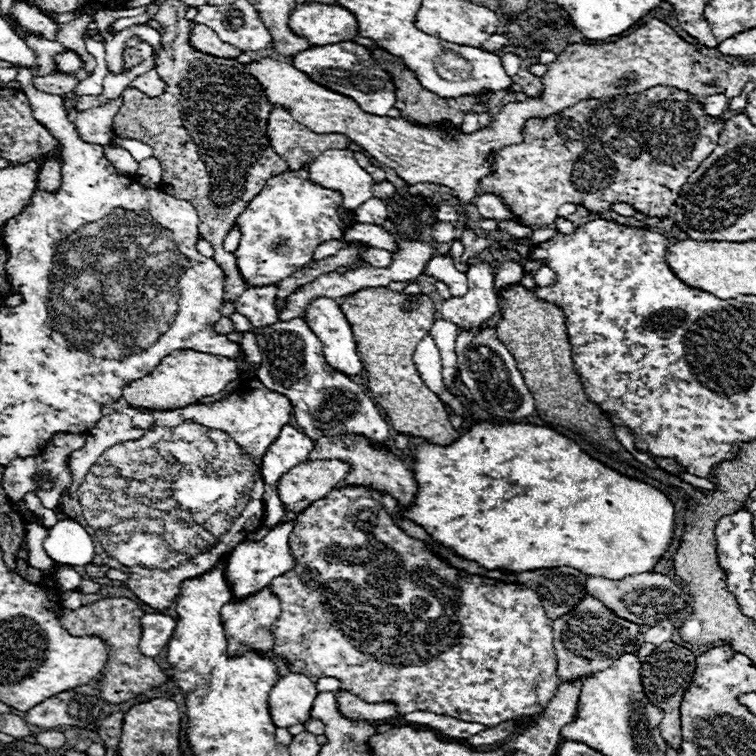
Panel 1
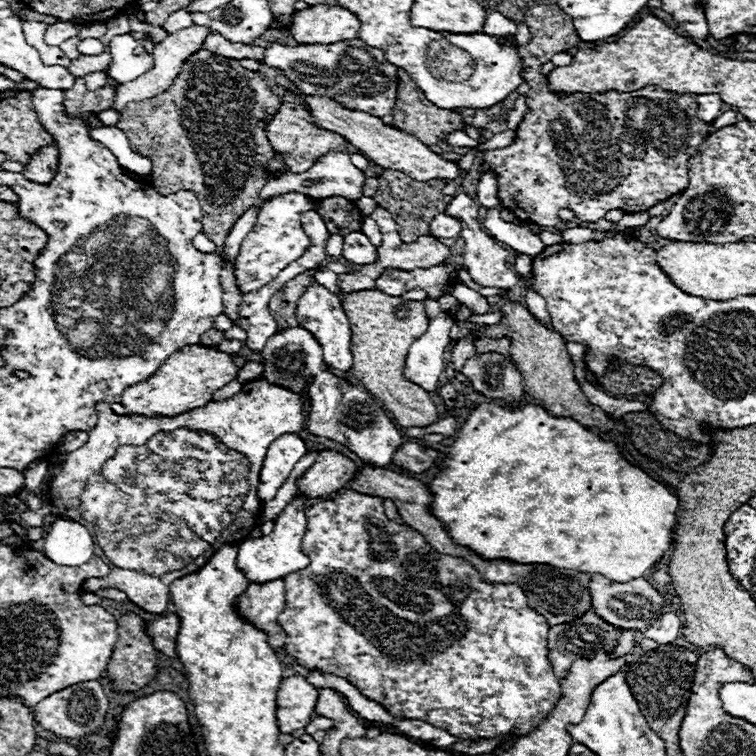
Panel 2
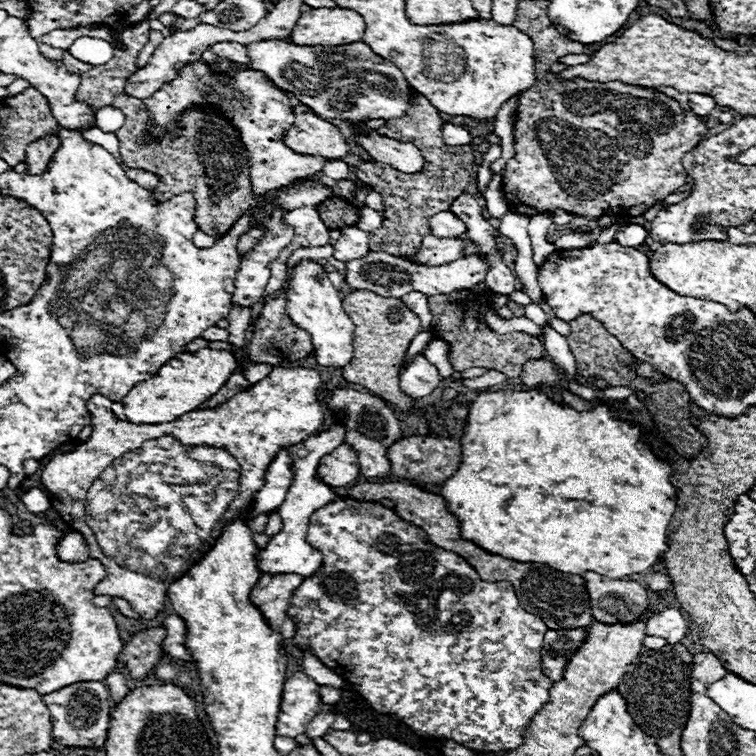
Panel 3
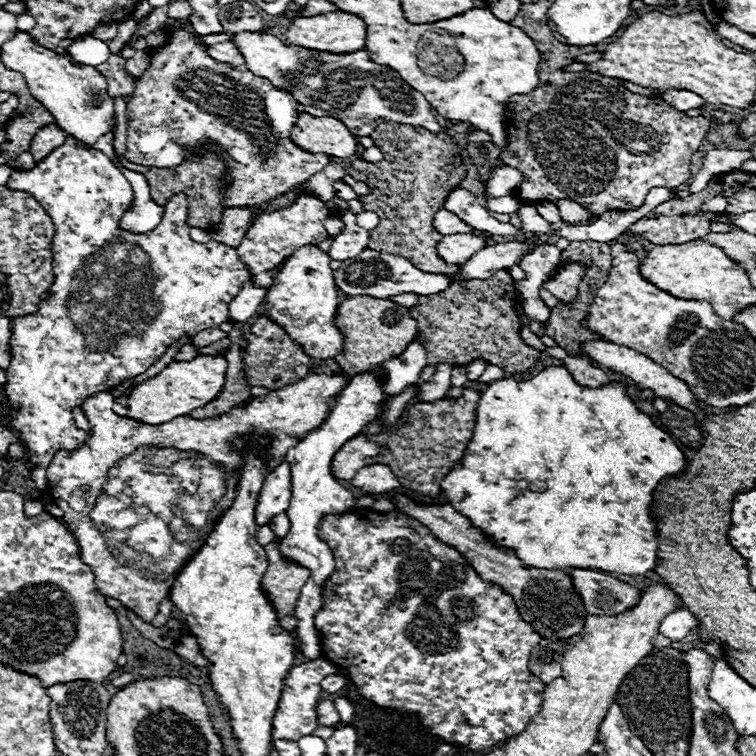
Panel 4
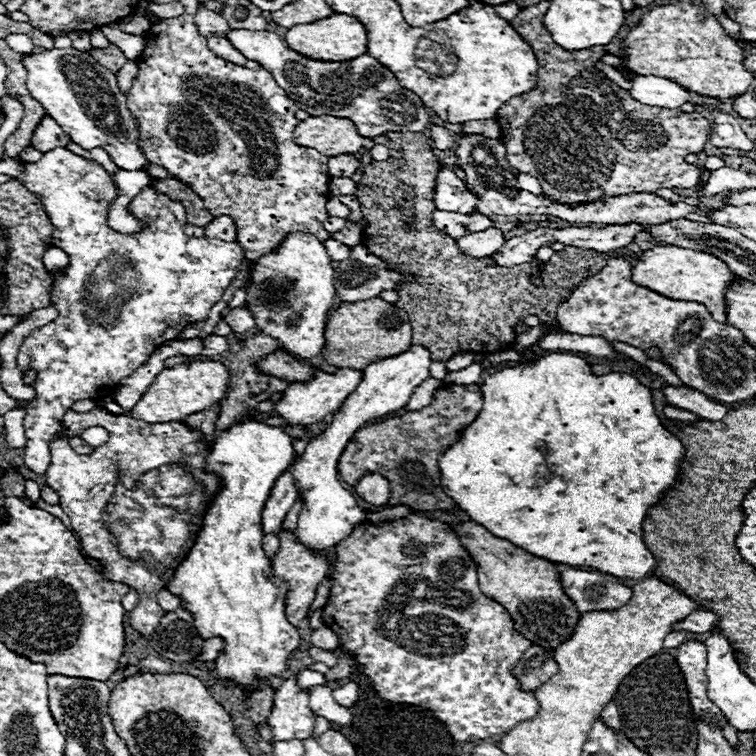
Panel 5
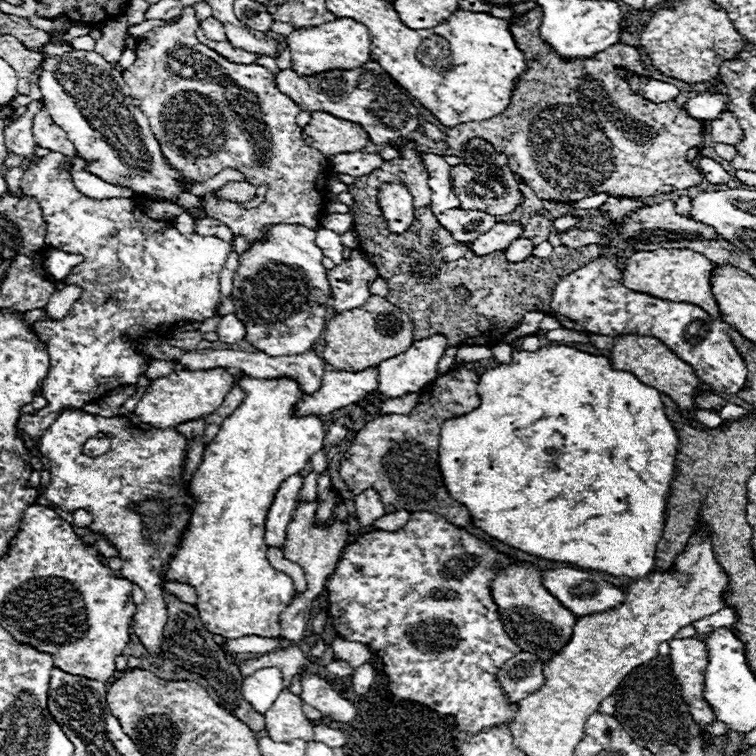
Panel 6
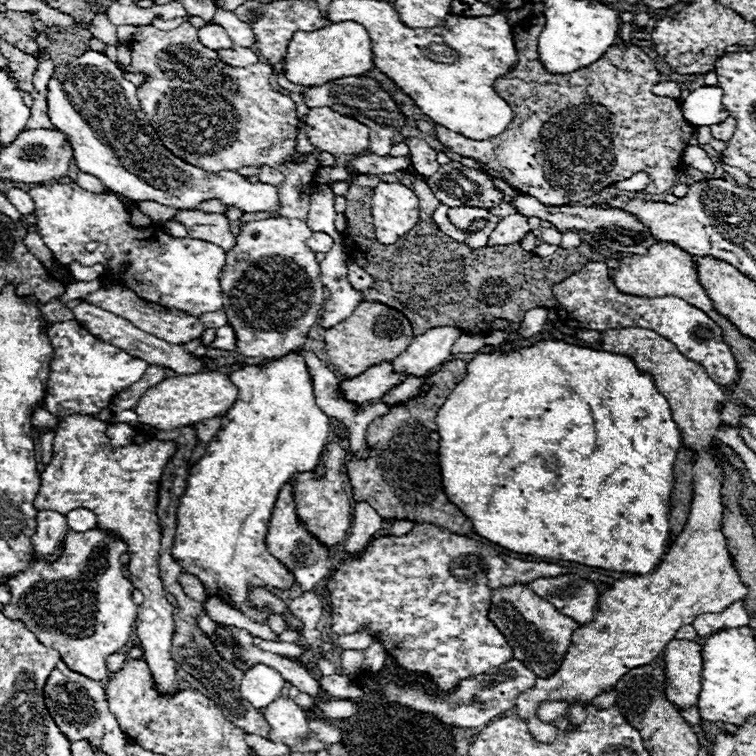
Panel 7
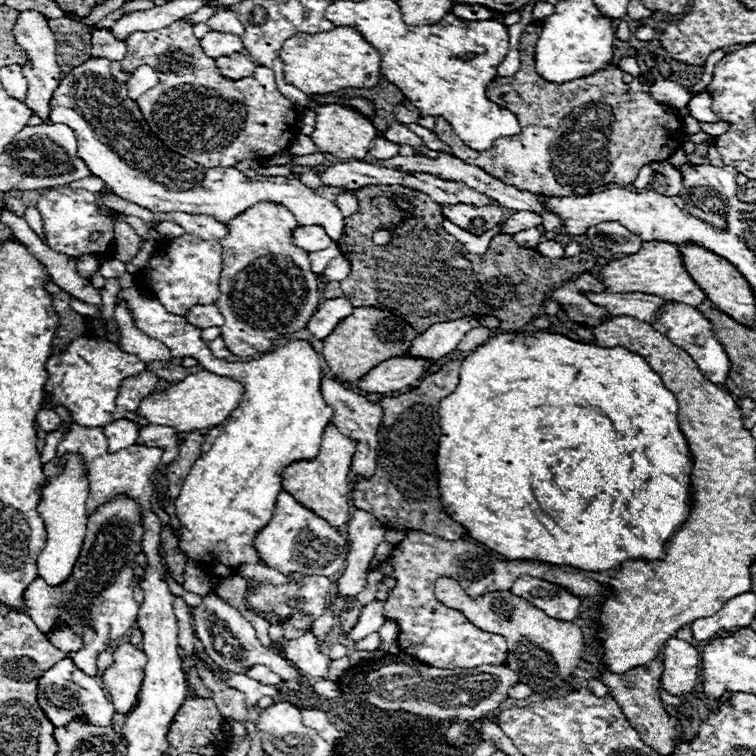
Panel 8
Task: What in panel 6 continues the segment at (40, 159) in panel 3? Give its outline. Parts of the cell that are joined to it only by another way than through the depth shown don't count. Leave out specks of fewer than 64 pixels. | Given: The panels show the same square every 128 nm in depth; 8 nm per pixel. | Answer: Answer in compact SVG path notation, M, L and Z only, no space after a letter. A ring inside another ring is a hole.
M42 108L34 120L32 120L32 132L34 132L34 140L38 146L48 148L52 152L60 152L66 156L66 164L68 164L68 172L72 170L72 160L76 156L76 150L72 146L72 142L66 138L66 132L62 128L58 128L50 114L46 112L46 108Z

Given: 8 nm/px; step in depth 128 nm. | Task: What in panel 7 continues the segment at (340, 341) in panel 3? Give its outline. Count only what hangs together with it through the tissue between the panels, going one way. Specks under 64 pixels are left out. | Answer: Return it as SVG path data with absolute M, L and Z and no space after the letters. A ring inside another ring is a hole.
M274 216L252 220L242 224L234 248L226 252L220 286L224 296L224 312L236 334L236 350L242 356L280 358L288 352L294 352L300 344L304 344L308 330L318 322L320 308L324 304L324 284L320 282L314 252L306 246L306 236L310 236L310 232L312 230L300 218Z

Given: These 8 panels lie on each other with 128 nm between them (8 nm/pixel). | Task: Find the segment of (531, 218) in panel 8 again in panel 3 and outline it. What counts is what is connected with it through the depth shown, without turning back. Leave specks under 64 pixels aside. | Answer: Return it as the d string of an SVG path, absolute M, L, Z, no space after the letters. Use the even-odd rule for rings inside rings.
M426 236L422 240L422 248L418 252L418 258L412 262L422 262L428 266L440 266L450 264L454 260L464 258L466 242L462 238L438 238L438 236Z

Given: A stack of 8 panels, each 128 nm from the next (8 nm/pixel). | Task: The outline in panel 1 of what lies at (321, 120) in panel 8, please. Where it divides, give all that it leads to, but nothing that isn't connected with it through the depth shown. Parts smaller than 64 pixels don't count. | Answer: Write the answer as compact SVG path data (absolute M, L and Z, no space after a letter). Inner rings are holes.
M276 106L274 112L270 112L266 136L270 138L274 152L278 152L278 156L282 156L294 172L312 162L324 150L344 150L350 144L350 140L342 134L312 132L304 124L296 122L282 106Z

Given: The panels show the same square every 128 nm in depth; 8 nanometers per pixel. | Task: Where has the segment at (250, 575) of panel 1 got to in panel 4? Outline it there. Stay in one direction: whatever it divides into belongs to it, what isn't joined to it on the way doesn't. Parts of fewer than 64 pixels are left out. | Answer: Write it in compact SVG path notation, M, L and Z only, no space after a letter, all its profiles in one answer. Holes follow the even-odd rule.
M410 342L408 348L400 356L382 362L372 372L352 376L348 386L338 396L334 408L330 410L326 422L318 430L312 430L310 434L306 434L294 448L290 448L290 452L284 458L292 470L292 500L290 500L290 508L286 510L292 526L290 526L288 536L280 540L280 550L288 560L298 562L312 570L312 576L302 587L296 605L296 612L298 612L296 638L300 642L302 654L310 660L320 656L320 642L318 642L318 630L314 626L314 616L322 608L322 592L324 592L322 586L334 572L334 556L328 544L318 536L318 524L324 516L340 516L340 514L356 510L356 498L352 496L352 492L348 492L332 476L332 470L330 470L332 458L346 444L346 440L354 438L356 434L362 432L366 424L382 416L384 400L398 396L408 386L416 384L426 366L428 362L426 362L424 346L418 342Z

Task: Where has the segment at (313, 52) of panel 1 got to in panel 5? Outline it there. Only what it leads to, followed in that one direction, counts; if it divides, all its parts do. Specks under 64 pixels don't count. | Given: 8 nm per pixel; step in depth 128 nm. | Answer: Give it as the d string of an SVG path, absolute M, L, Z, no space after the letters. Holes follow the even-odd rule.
M230 30L226 36L234 48L238 48L248 60L256 60L260 62L262 68L266 68L268 72L274 74L274 80L278 82L278 86L286 88L286 92L290 92L290 98L298 104L300 110L308 112L310 116L322 116L326 112L330 112L330 116L346 116L350 120L354 120L358 134L364 138L374 138L386 132L424 132L430 126L430 118L426 112L426 106L422 104L422 100L418 96L414 96L414 92L408 92L406 88L402 88L396 80L396 76L382 66L376 58L372 56L358 56L354 60L346 60L346 62L322 62L322 60L310 60L304 58L302 54L290 50L284 40L274 34L274 32L252 32L252 30Z

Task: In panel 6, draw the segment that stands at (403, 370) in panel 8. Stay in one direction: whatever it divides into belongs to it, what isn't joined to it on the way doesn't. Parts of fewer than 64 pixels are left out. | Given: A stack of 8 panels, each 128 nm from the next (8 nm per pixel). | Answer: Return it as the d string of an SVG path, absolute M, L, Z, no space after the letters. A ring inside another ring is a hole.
M368 368L362 372L326 372L322 378L322 388L316 394L306 394L298 404L298 414L330 414L348 404L360 402L366 394L378 388L378 368Z

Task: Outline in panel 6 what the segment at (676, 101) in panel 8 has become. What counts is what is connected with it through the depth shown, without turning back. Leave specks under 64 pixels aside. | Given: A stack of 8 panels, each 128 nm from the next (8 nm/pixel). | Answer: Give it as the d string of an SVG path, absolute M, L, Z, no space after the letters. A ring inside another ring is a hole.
M632 78L630 84L632 84L634 92L642 92L648 100L654 100L654 102L674 100L680 94L680 90L674 84L660 82L654 78Z

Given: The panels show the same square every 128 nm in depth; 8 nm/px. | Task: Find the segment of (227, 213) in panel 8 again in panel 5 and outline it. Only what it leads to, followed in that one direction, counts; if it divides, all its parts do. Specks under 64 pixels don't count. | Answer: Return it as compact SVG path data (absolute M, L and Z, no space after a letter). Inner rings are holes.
M74 48L66 50L46 50L42 54L30 54L24 58L24 66L28 70L28 90L46 110L50 118L54 118L64 132L84 150L104 148L112 162L122 170L144 170L152 164L146 160L140 150L140 132L136 128L136 120L128 110L126 94L118 88L116 74L98 64L88 52L78 52ZM70 54L70 82L64 76L64 58Z

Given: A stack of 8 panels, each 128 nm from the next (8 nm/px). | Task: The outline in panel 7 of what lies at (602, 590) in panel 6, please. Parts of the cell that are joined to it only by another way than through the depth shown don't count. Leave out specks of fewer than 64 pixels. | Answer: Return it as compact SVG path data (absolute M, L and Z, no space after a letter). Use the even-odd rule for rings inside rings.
M578 574L562 578L536 578L526 584L534 594L542 596L554 608L580 624L586 624L594 618L598 590L594 584L582 580Z

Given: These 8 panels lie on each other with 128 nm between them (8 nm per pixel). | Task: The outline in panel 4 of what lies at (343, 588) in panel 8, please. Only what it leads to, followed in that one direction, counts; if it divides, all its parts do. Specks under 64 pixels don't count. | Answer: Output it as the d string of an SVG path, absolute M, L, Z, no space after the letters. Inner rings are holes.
M384 464L364 466L352 478L352 484L366 494L388 494L388 492L394 492L400 488L400 482L390 472L390 468L386 468Z

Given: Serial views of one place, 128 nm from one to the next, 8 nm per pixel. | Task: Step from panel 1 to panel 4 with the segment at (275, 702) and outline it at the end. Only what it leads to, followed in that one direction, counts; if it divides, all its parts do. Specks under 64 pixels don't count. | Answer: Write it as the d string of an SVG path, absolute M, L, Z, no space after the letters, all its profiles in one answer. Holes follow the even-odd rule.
M324 658L304 662L300 666L294 666L288 672L288 676L284 680L280 702L278 702L278 710L272 720L272 738L274 740L300 740L302 736L308 736L316 730L316 726L318 726L316 702L318 702L322 690L320 680L332 672L336 672L336 668L330 662L326 662Z

